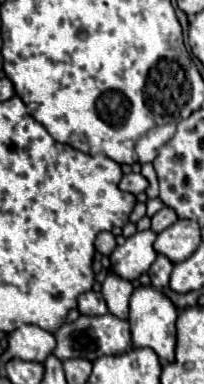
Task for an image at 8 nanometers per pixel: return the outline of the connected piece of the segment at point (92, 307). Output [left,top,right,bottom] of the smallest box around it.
[78,292,108,316]

